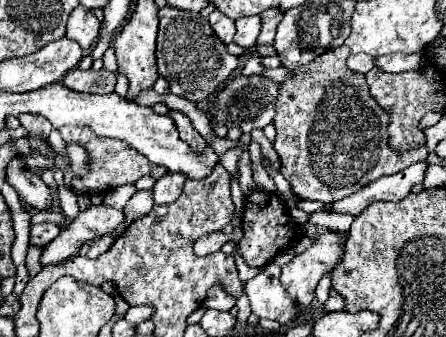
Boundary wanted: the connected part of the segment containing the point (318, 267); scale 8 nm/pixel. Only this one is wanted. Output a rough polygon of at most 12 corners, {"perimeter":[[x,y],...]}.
{"perimeter":[[306,224],[316,242],[282,266],[280,280],[298,312],[314,300],[318,280],[342,258],[342,232]]}

